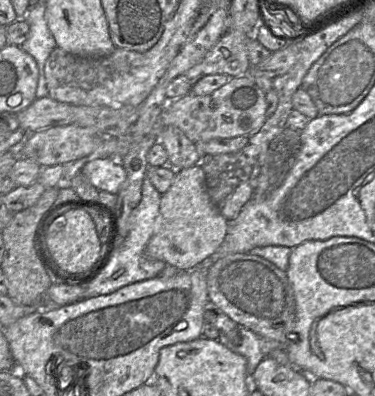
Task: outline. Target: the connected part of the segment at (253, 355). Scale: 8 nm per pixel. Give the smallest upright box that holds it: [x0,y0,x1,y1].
[218,327,267,376]

